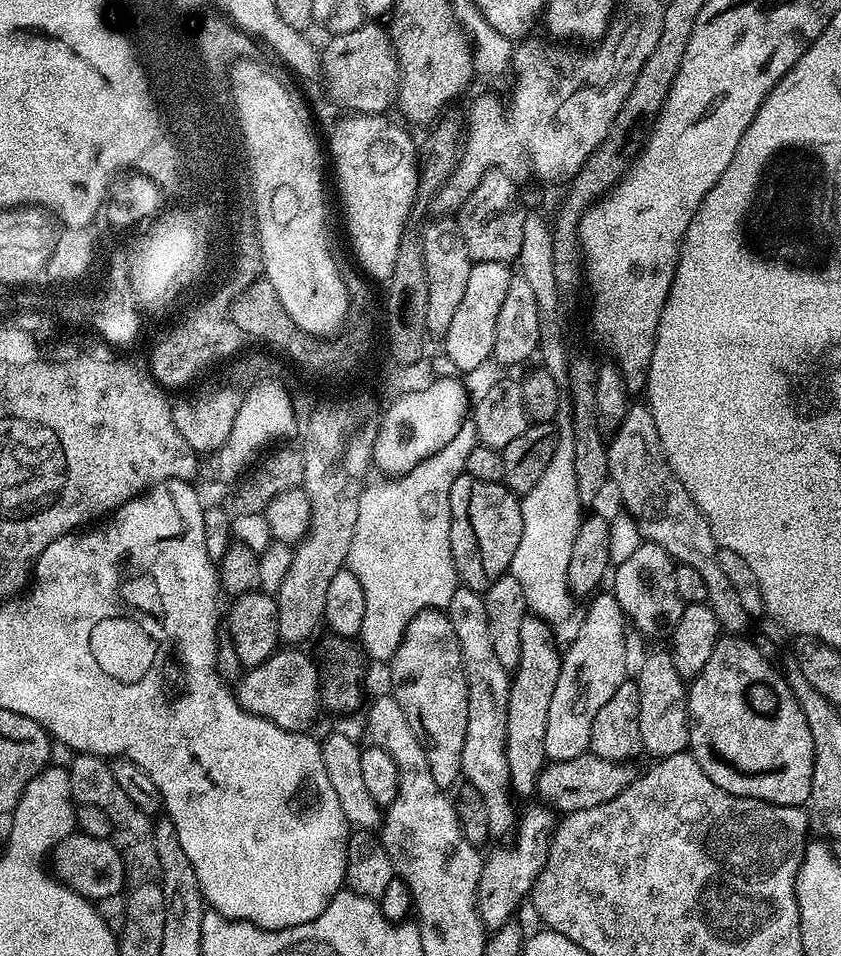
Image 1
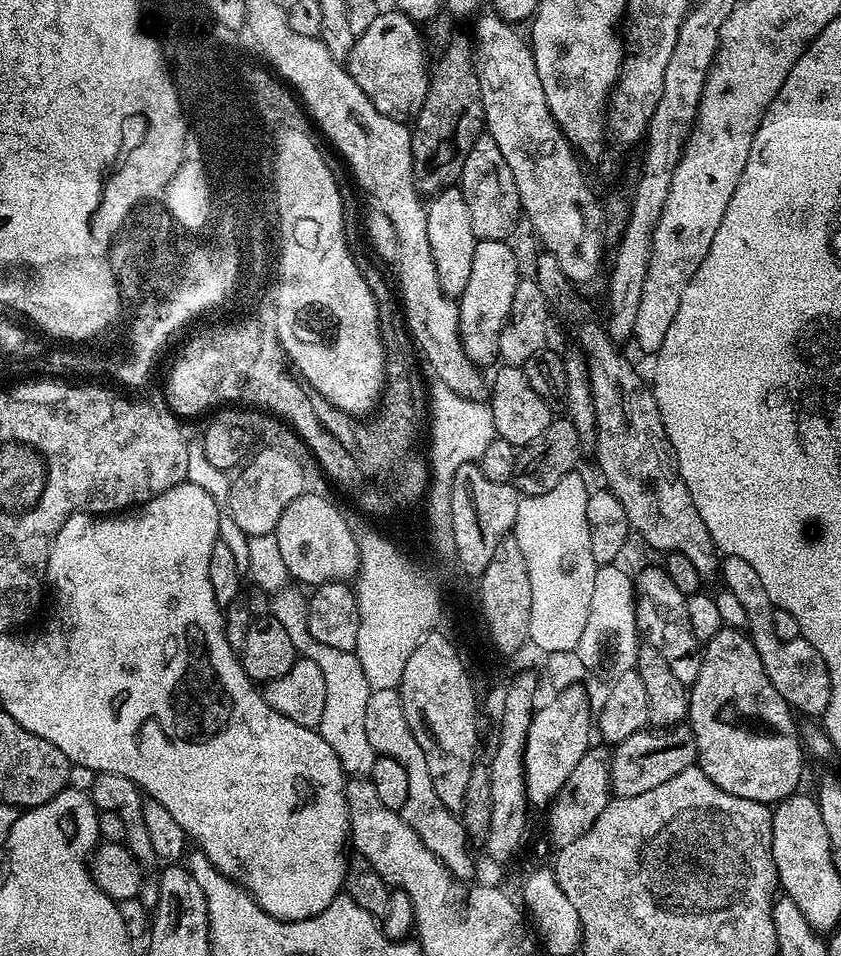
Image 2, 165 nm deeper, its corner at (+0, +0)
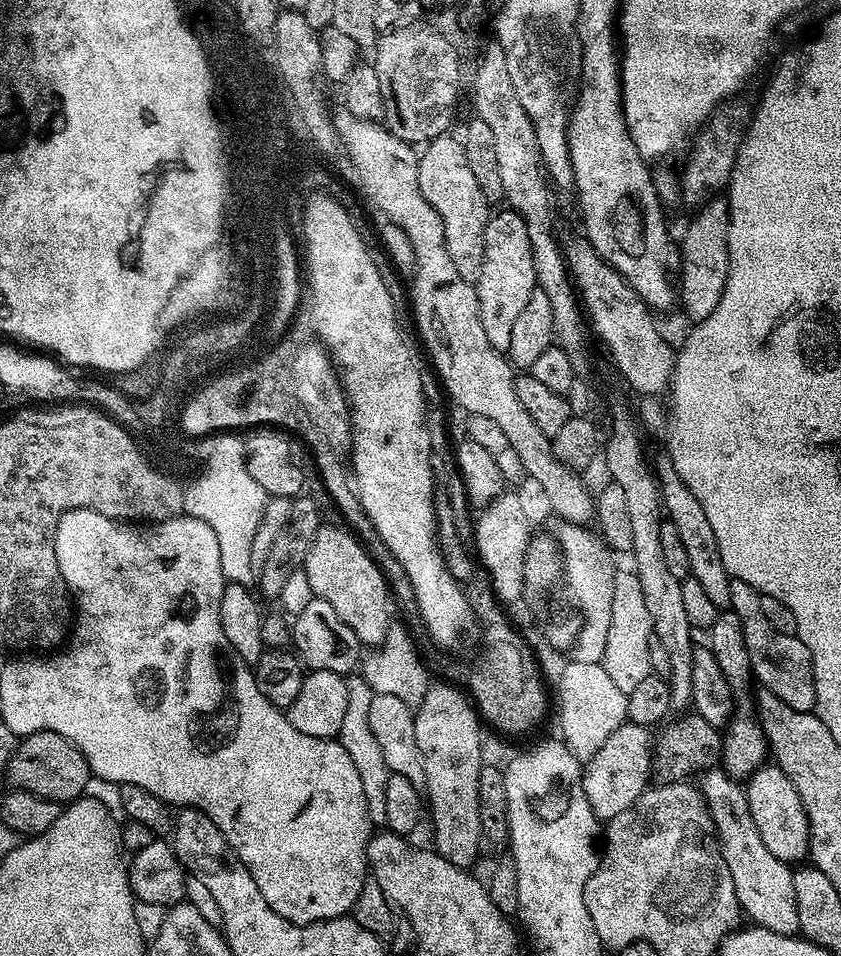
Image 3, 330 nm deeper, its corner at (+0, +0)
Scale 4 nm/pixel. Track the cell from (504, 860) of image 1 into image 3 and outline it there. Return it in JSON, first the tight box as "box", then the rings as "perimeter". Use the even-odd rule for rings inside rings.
{"box":[580,723,654,822],"perimeter":[[[622,723],[583,765],[580,778],[582,790],[597,821],[607,822],[622,814],[622,810],[634,806],[636,799],[649,787],[654,772],[654,736],[648,732],[651,731],[643,724]]]}

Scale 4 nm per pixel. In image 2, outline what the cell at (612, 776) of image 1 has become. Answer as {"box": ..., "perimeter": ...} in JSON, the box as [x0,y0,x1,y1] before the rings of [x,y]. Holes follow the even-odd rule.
{"box":[610,723,697,798],"perimeter":[[[687,723],[673,724],[671,728],[653,727],[638,734],[630,734],[621,744],[615,745],[610,756],[612,769],[612,796],[616,798],[634,798],[662,786],[680,774],[682,770],[697,763],[696,739]]]}

